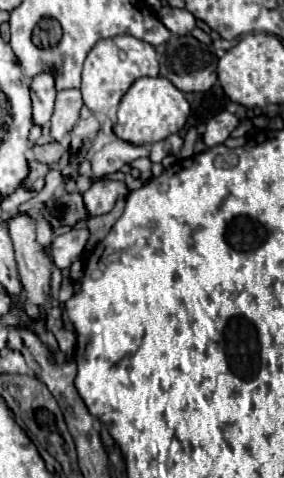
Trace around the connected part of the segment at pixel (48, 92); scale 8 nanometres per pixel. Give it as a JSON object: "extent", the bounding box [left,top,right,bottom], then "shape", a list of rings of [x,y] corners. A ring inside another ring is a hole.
{"extent":[29,73,57,127],"shape":[[[39,73],[37,77],[33,77],[29,89],[31,89],[31,101],[33,101],[33,123],[43,127],[51,119],[55,95],[57,95],[53,75]]]}

